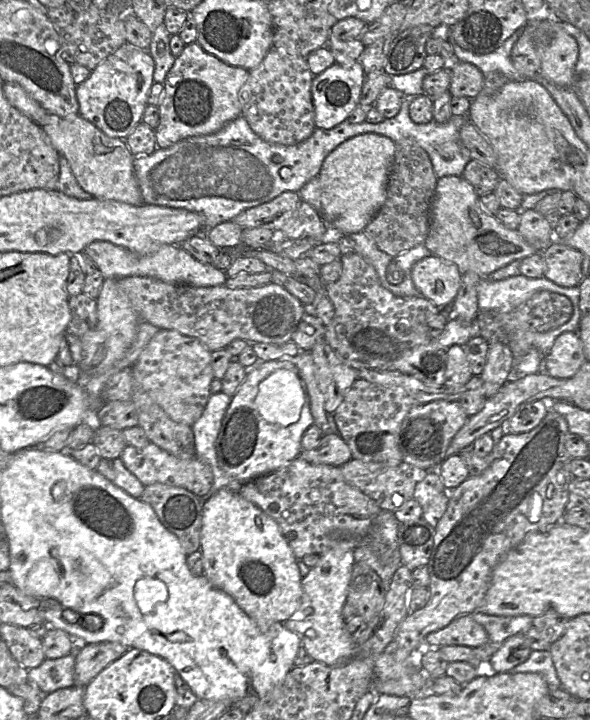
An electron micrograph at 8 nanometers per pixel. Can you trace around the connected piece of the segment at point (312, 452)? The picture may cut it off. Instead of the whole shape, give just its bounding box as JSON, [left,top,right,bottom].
[299,433,352,466]

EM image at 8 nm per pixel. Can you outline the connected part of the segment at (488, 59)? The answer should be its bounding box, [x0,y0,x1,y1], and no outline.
[443,27,526,81]

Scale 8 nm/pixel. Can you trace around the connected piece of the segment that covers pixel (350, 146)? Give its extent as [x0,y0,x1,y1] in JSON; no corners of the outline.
[319,133,394,238]

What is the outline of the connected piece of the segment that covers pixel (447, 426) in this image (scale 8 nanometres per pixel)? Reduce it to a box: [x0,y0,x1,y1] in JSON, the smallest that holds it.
[399,401,469,473]

